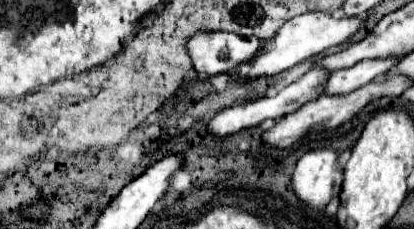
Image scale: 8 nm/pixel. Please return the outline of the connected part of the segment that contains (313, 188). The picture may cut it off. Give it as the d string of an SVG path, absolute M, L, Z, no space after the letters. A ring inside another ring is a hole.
M312 149L304 153L292 175L292 191L298 201L312 211L322 211L338 191L340 173L336 169L338 153L334 149Z

